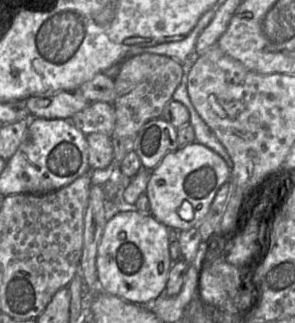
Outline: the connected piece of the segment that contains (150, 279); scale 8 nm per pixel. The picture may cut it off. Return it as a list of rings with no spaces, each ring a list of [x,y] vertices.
[[[118,204],[106,222],[97,250],[96,267],[101,289],[136,304],[155,301],[167,285],[172,260],[169,229],[152,214],[143,214],[134,206]]]

